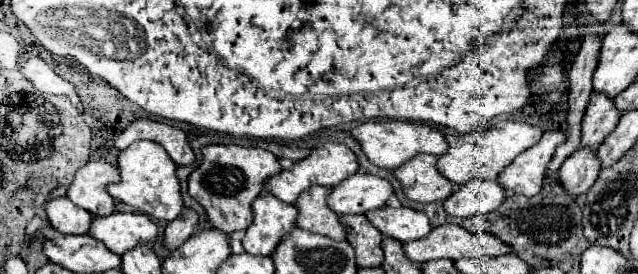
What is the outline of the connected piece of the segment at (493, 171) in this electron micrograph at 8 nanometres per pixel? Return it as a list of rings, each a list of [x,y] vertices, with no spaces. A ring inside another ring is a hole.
[[[500,121],[490,129],[478,129],[466,135],[450,133],[446,135],[450,149],[440,157],[438,169],[440,173],[450,179],[456,185],[464,185],[472,179],[498,179],[500,173],[526,149],[538,143],[538,139],[544,135],[540,127],[528,125],[528,123],[514,123],[514,121]]]

